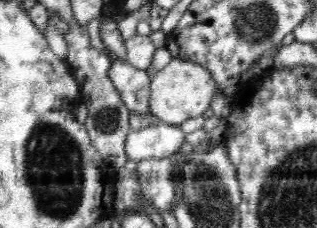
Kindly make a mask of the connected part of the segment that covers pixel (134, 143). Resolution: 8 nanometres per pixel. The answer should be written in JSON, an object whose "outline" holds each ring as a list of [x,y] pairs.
{"outline":[[[156,122],[154,125],[127,134],[124,150],[127,160],[135,163],[150,158],[166,158],[184,144],[184,131],[179,125]]]}

